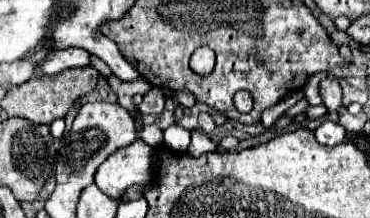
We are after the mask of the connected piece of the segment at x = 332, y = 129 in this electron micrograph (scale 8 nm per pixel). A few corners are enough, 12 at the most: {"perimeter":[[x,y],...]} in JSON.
{"perimeter":[[323,121],[313,133],[321,145],[337,145],[345,129],[333,121]]}

